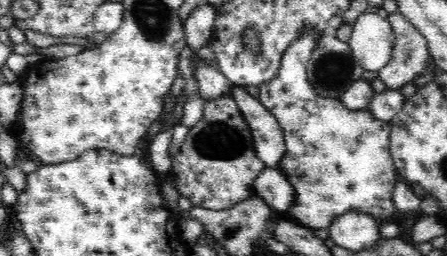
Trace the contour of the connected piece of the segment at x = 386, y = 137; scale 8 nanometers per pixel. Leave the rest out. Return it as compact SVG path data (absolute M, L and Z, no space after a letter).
M303 31L298 41L290 44L282 56L280 70L276 78L262 82L258 86L259 102L274 113L284 133L286 154L280 164L280 171L294 186L294 206L284 214L304 227L316 230L328 228L338 216L348 212L371 214L374 218L386 221L397 210L393 201L393 190L400 181L390 152L391 126L389 121L377 119L367 109L349 110L340 99L318 95L307 77L307 62L316 43L316 31Z

